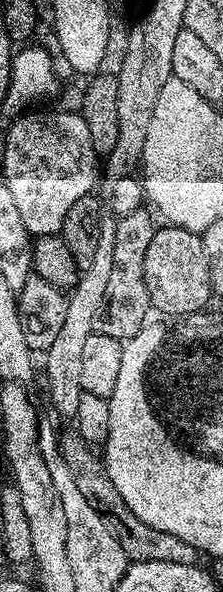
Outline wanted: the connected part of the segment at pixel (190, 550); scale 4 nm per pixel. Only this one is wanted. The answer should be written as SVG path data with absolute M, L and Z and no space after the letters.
M70 428L70 431L64 433L58 439L58 448L62 451L64 460L68 464L68 472L72 472L72 480L76 480L76 488L80 488L84 500L88 500L96 508L96 512L100 512L100 516L108 524L108 528L116 536L116 540L120 540L120 548L124 548L127 559L131 563L136 562L163 562L164 564L188 564L189 566L199 565L200 551L192 544L184 544L184 540L179 540L177 536L168 536L168 532L160 532L156 528L152 528L148 524L144 524L144 520L140 520L140 516L136 516L128 508L128 504L124 504L122 497L116 492L116 488L110 483L110 477L106 471L106 464L101 453L98 454L93 445L85 442L77 432L77 429Z

